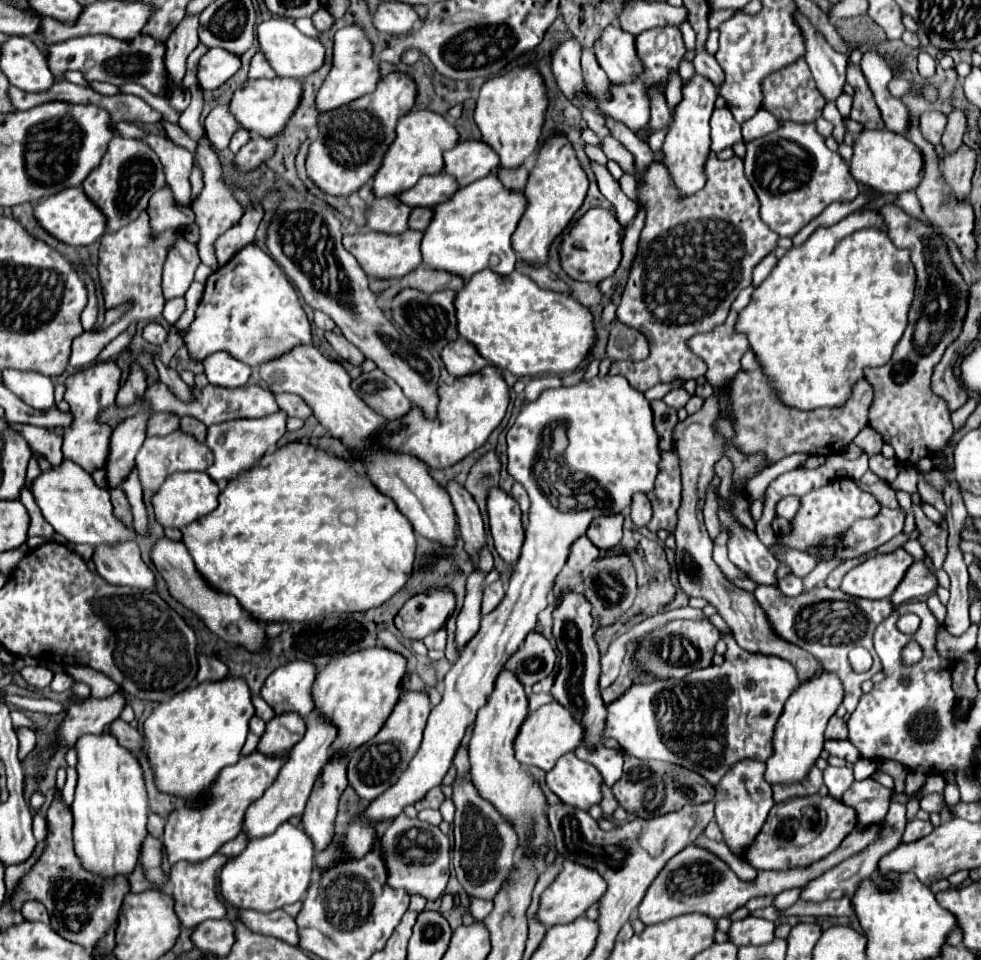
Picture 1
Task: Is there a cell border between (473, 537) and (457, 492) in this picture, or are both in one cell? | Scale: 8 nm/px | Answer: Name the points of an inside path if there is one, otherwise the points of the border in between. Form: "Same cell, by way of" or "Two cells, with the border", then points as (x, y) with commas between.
Same cell, by way of (470, 535)

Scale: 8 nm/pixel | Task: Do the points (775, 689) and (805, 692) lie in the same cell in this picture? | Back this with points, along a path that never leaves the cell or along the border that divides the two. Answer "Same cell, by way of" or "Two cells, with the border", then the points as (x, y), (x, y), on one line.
Two cells, with the border (766, 762), (773, 753), (774, 731), (777, 727), (778, 719), (784, 710), (784, 705), (801, 682)

